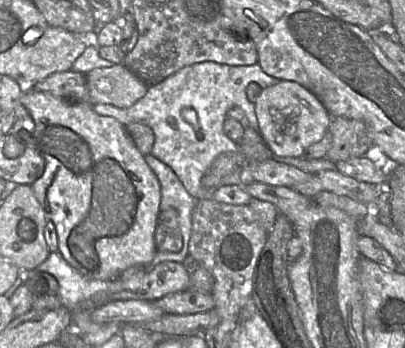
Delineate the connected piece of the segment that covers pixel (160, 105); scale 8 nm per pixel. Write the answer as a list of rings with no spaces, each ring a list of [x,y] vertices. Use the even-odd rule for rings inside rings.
[[[206,61],[183,67],[160,83],[148,86],[146,94],[128,108],[95,104],[93,109],[99,115],[111,116],[123,125],[138,122],[151,127],[155,135],[151,154],[175,172],[191,196],[198,200],[209,199],[215,188],[204,187],[202,177],[218,155],[238,151],[238,143],[228,138],[223,131],[227,111],[233,106],[240,107],[245,114],[244,127],[249,126],[259,132],[255,105],[248,101],[246,88],[254,82],[264,89],[278,81],[266,74],[258,63],[232,66]],[[185,107],[196,111],[198,132],[182,118],[181,110]]]

